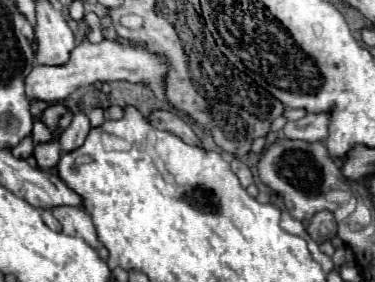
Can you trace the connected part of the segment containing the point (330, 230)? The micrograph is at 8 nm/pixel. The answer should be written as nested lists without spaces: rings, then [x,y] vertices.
[[[320,211],[310,219],[308,233],[316,243],[322,243],[324,239],[330,239],[336,235],[336,219],[330,211]]]

